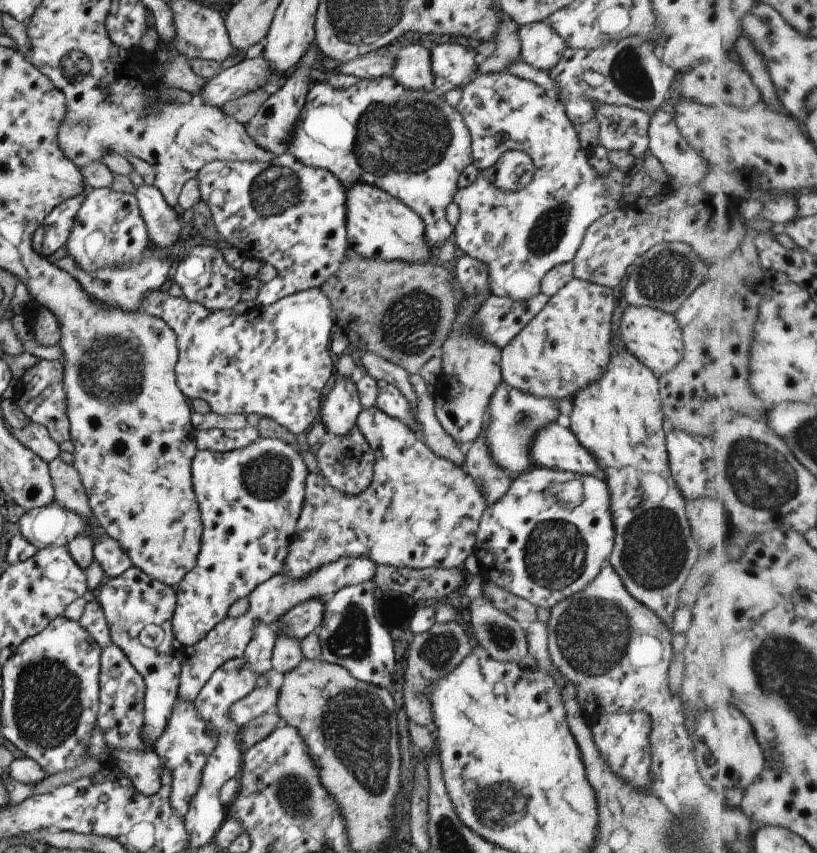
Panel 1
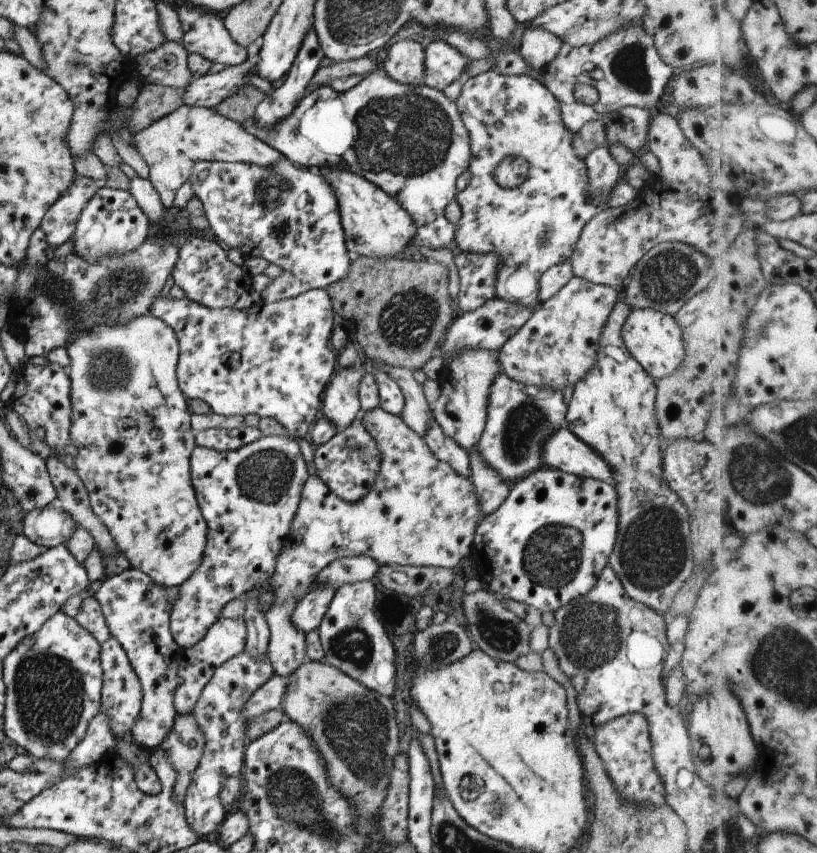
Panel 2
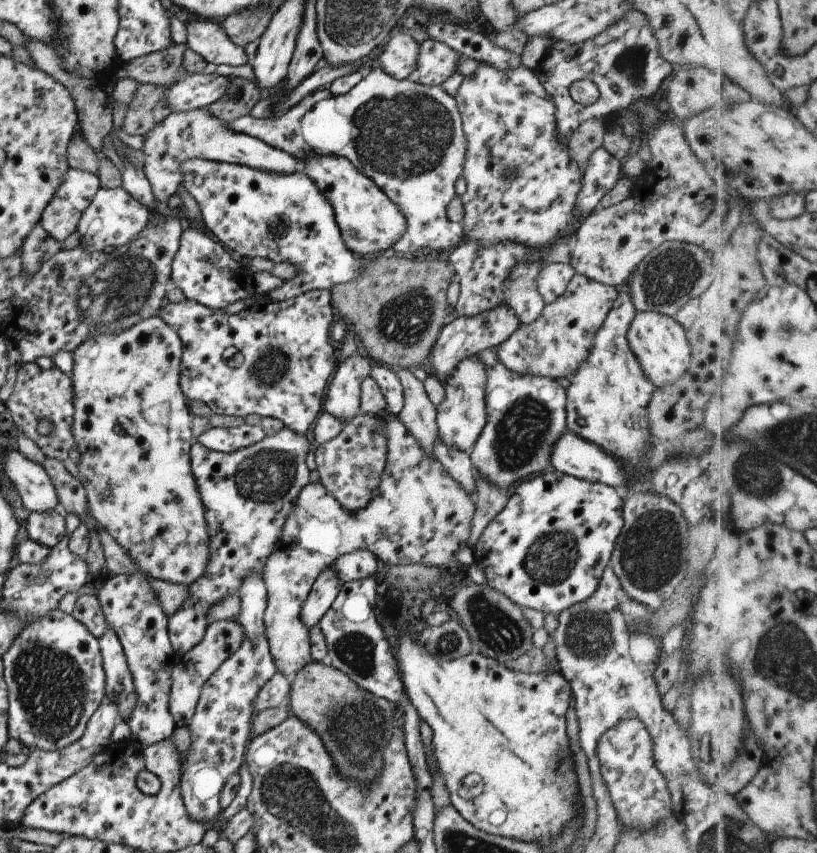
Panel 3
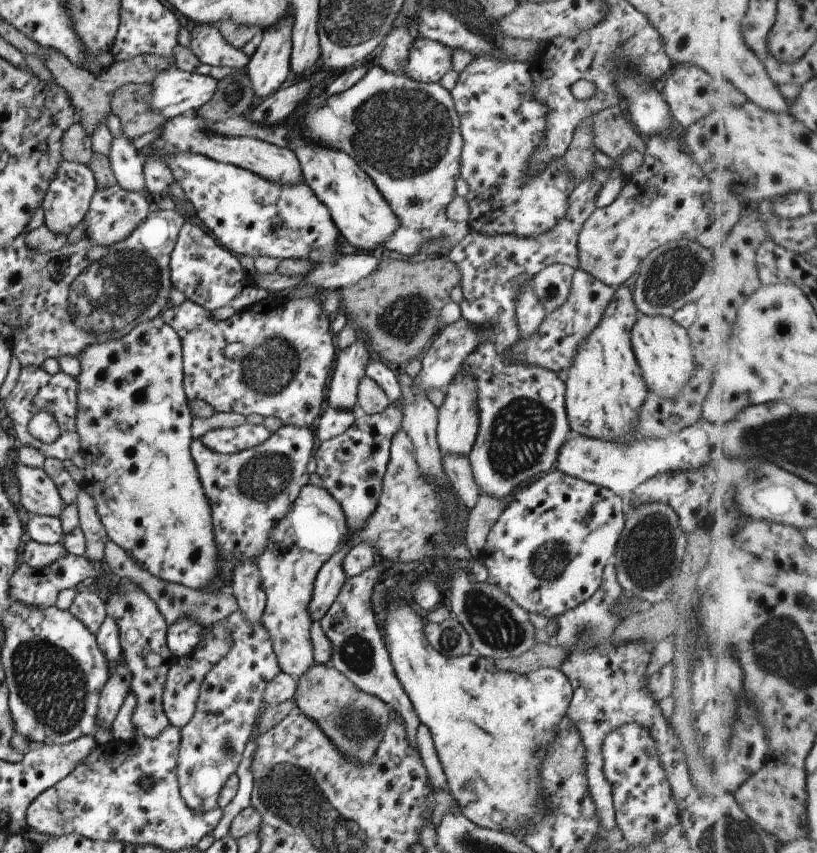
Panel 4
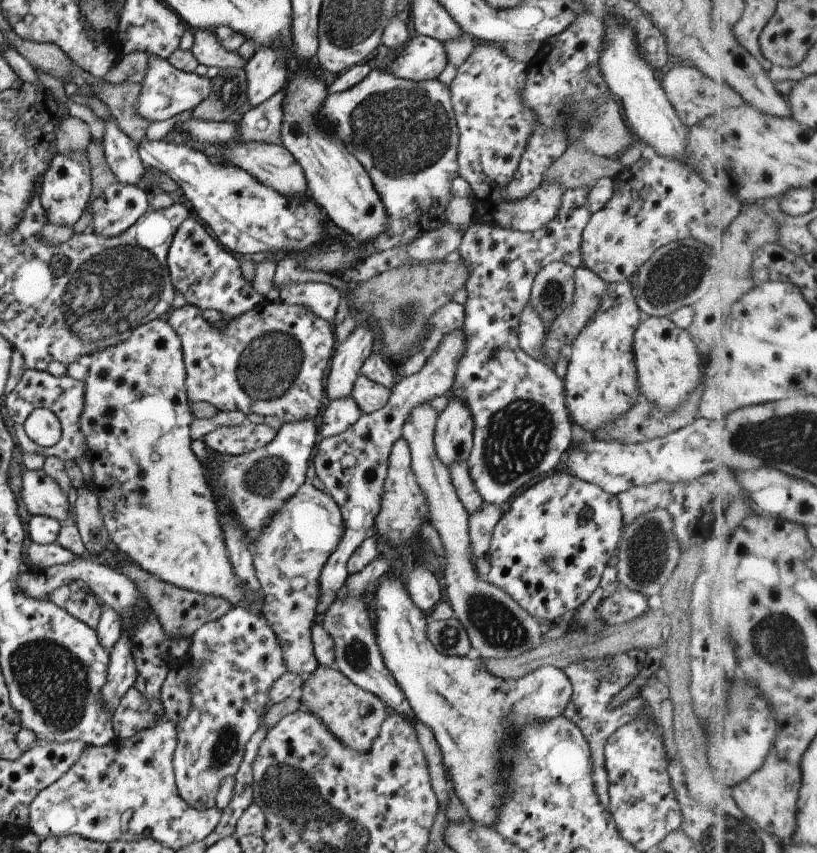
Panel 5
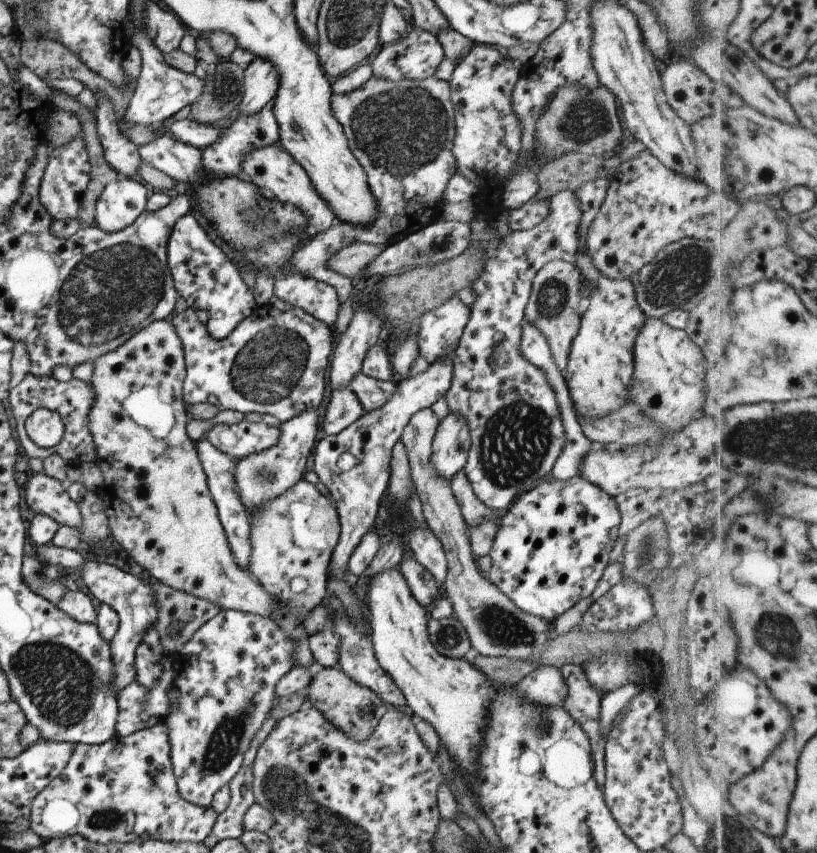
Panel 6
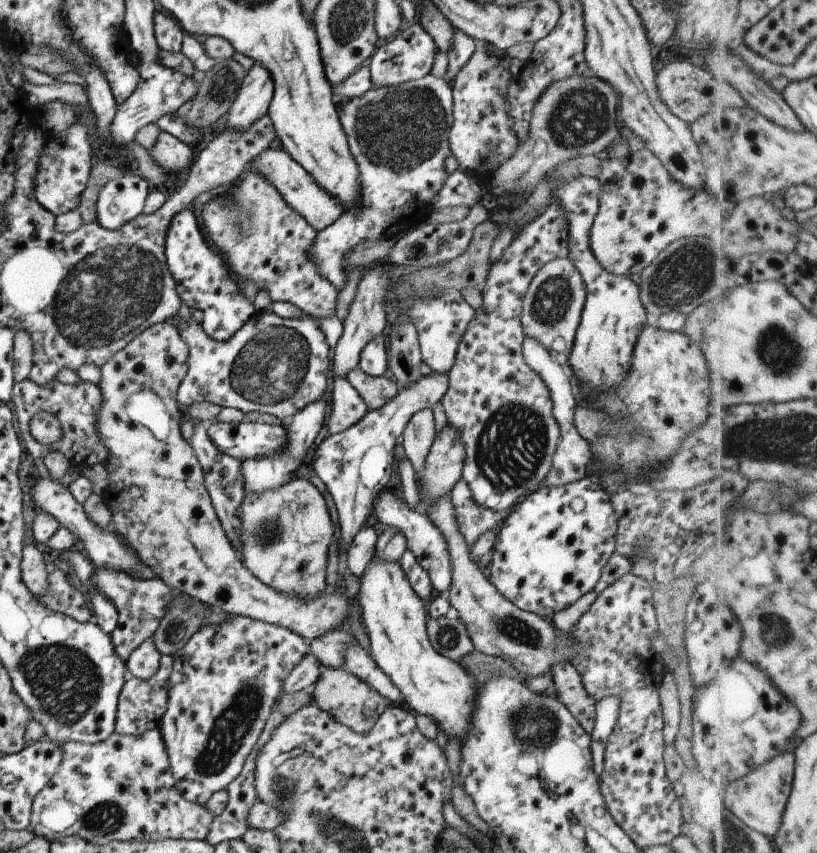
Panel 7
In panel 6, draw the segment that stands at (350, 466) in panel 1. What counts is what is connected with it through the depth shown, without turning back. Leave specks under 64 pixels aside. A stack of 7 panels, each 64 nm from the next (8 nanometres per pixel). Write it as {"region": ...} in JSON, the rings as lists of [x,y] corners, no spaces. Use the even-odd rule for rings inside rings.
{"region":[[[454,350],[444,359],[428,364],[428,367],[419,374],[395,381],[395,390],[390,399],[377,410],[363,413],[347,428],[334,435],[326,435],[315,445],[313,454],[313,471],[321,484],[327,488],[330,499],[333,500],[338,514],[340,533],[337,544],[330,553],[326,575],[335,580],[348,580],[346,564],[353,549],[361,537],[378,526],[382,512],[379,502],[386,490],[390,475],[390,452],[393,445],[400,440],[403,427],[409,417],[423,407],[429,407],[438,398],[441,398],[450,387],[452,377],[452,356]],[[347,452],[351,454],[357,464],[350,470],[341,471],[337,467],[337,458]]]}

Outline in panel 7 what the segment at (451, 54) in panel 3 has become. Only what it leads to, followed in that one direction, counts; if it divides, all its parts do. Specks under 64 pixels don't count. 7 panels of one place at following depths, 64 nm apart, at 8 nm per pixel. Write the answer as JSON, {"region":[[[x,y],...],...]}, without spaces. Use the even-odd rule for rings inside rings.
{"region":[[[413,21],[408,28],[399,32],[392,39],[385,41],[385,44],[377,47],[375,53],[370,56],[368,69],[370,81],[373,87],[395,86],[399,83],[420,79],[430,74],[435,55],[438,48],[433,39],[423,30],[417,21]]]}

